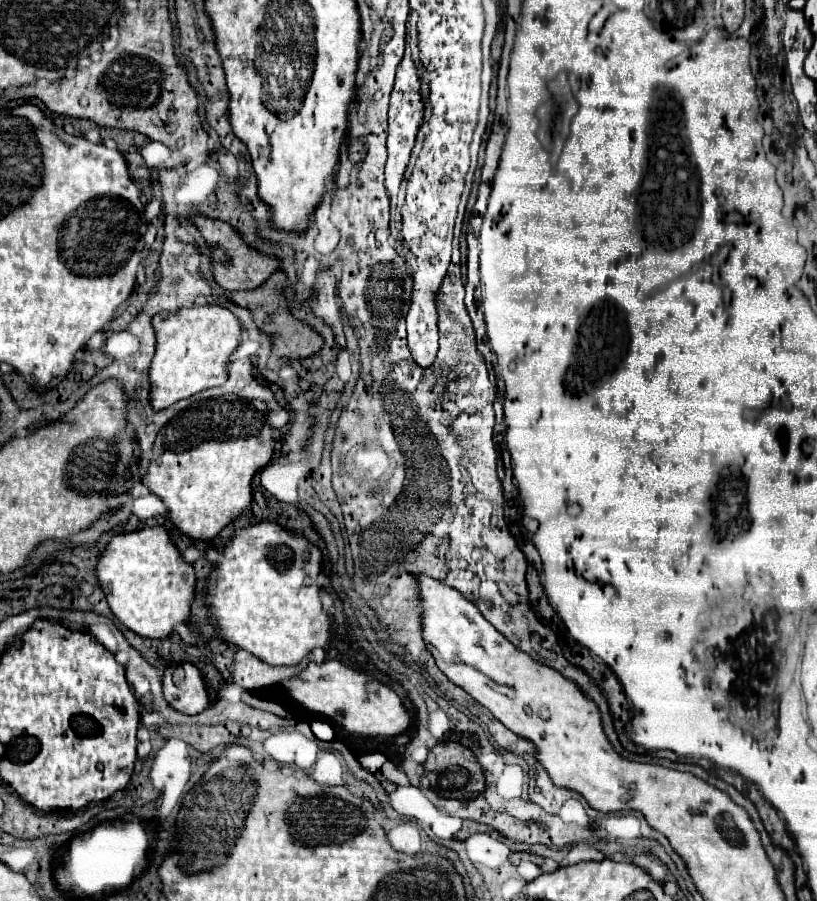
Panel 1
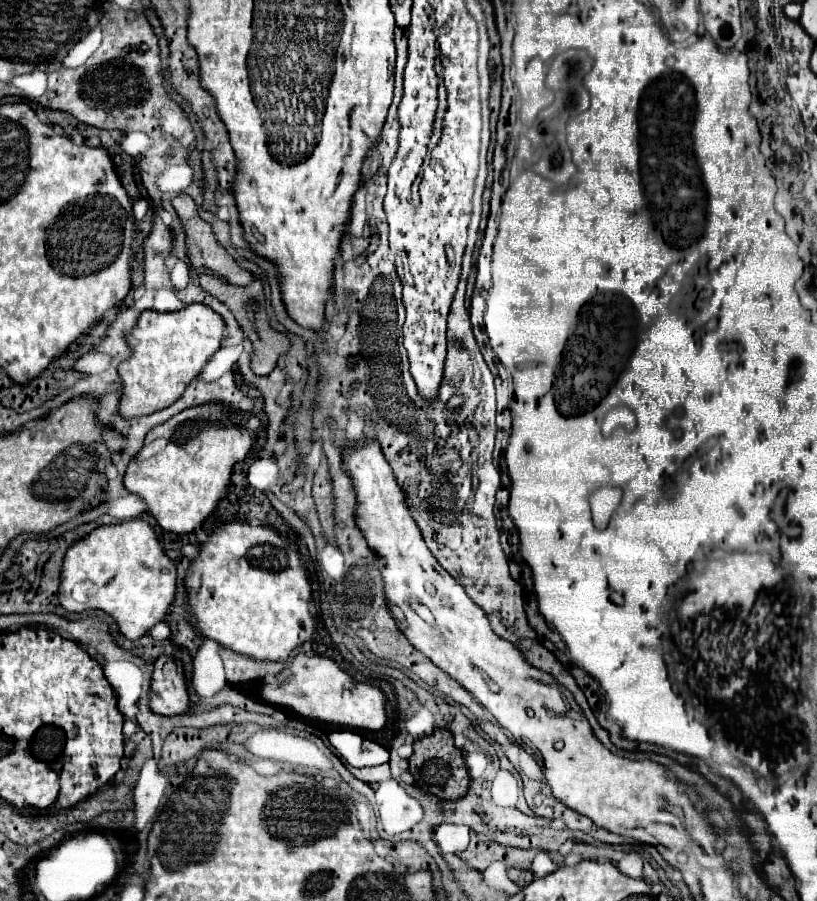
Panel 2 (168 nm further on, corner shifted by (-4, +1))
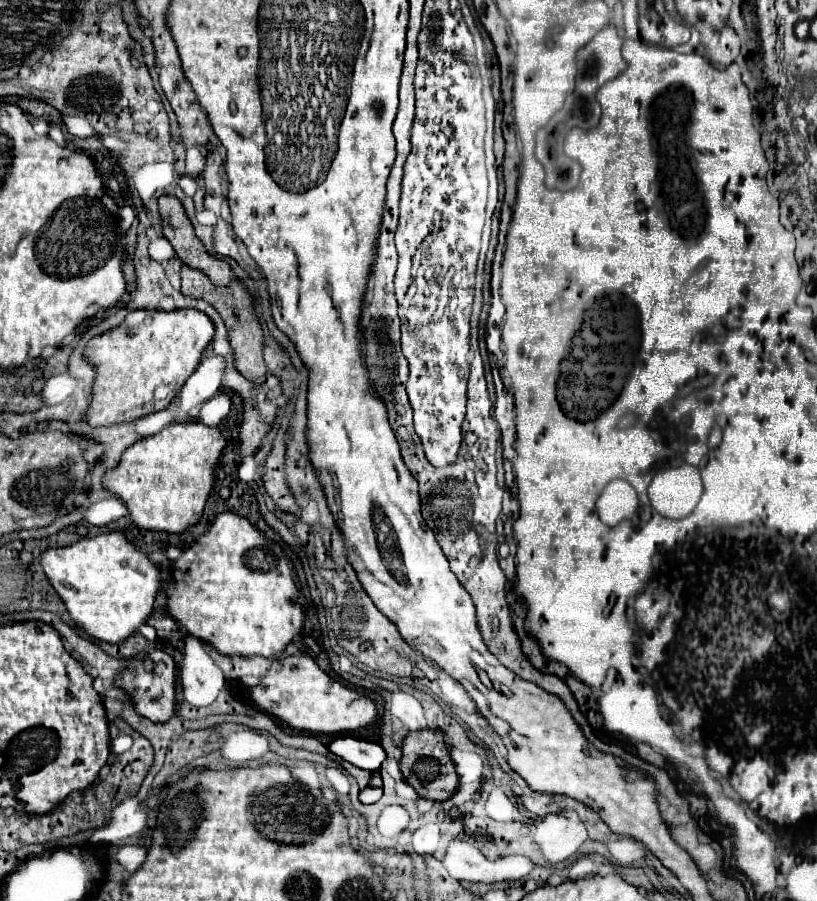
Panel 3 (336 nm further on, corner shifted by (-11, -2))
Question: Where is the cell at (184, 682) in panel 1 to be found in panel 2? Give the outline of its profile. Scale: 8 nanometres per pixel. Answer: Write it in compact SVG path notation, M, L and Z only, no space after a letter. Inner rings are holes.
M160 656L154 662L150 708L162 716L186 714L190 710L190 694L180 660Z

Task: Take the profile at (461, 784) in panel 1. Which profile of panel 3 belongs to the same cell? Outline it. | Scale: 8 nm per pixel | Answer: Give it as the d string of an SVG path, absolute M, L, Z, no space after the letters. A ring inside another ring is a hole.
M415 731L409 733L403 739L403 747L401 747L401 761L399 761L399 769L405 777L405 781L417 791L419 797L431 799L431 801L445 801L449 799L457 785L459 785L459 777L455 771L455 765L449 757L449 749L443 741L443 737L437 731Z

